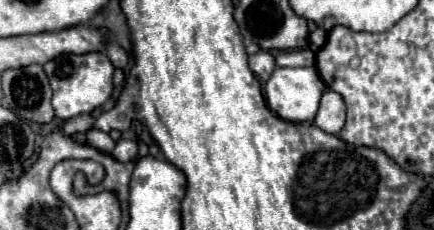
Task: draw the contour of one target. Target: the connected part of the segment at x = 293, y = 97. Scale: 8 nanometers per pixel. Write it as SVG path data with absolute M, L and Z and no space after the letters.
M275 68L271 78L265 84L265 98L273 112L277 112L283 120L289 122L313 122L319 100L325 90L325 82L321 82L321 76L315 68Z

